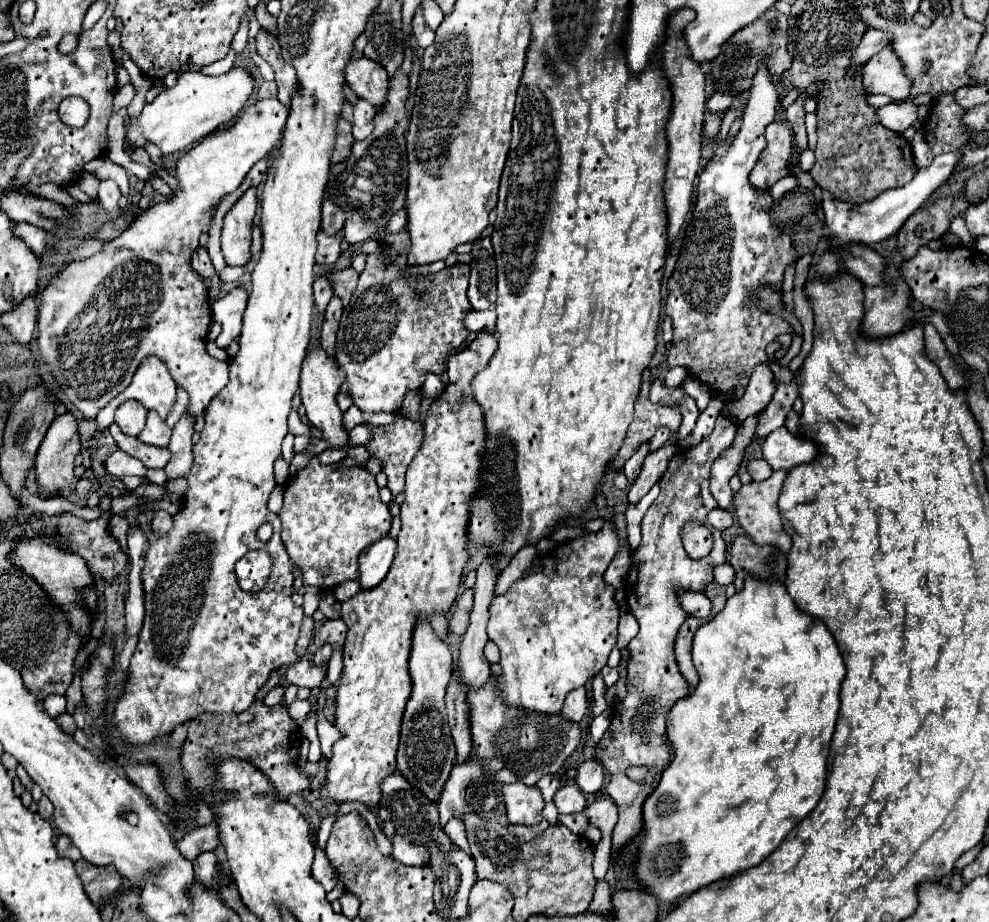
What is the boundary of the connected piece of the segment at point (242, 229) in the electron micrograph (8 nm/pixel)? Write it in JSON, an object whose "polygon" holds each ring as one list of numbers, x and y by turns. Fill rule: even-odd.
{"polygon":[[250,188,224,218,222,254,228,266,246,266,250,262,254,214,256,214,256,188]]}

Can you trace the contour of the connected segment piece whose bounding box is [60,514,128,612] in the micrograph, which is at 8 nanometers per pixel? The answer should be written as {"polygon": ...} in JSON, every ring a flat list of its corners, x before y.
{"polygon":[[62,514,60,516,60,534,70,542,70,546,66,550,70,550,70,552,74,552,78,556,84,556,86,564,88,564,94,580,96,580,90,588,84,590,84,602,88,604,88,608,92,612,98,612,98,588,96,586,104,586,106,582,112,582,118,574,124,572,124,568,128,564,128,556,122,552,120,544,108,532,110,516,112,514,104,514,104,516,100,516,98,520,92,520,92,522,80,520,80,518,72,516,72,514]]}

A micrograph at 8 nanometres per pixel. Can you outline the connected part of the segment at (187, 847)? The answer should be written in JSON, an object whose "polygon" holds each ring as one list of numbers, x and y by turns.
{"polygon":[[212,822,208,826,200,826,200,828,194,828,192,832,186,832,176,846,184,858,194,860,202,852,214,850,218,846,218,842,220,842,218,840,218,826,216,826,216,822]]}

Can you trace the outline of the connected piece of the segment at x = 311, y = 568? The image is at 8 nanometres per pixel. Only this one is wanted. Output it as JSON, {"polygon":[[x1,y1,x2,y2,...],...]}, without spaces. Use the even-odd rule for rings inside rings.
{"polygon":[[312,458,306,468,294,474,284,488,284,506,278,512,282,520,282,542,292,558,292,564,302,572,304,586,316,586,318,590,334,590,346,580,358,580,358,556,374,540,380,540,390,532,392,514,378,496,374,474,364,466,324,466,318,458]]}

